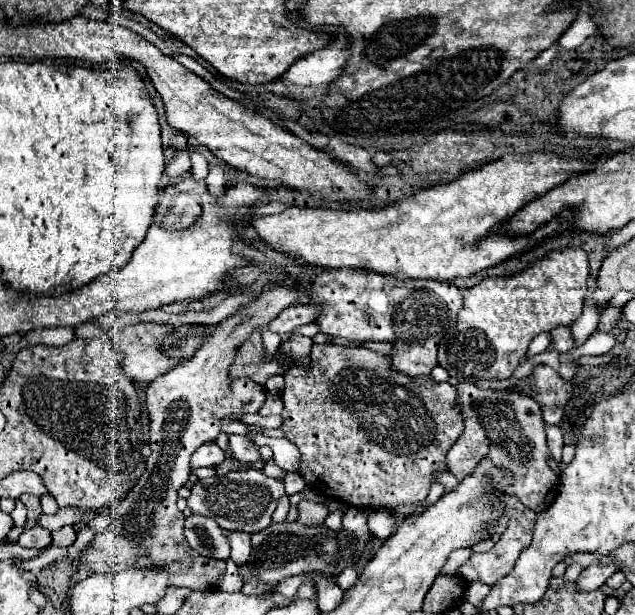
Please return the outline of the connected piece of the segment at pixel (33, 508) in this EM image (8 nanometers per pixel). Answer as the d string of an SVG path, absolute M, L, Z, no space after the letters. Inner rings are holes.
M21 494L21 498L19 498L25 506L27 506L27 528L31 528L33 524L35 524L35 520L37 520L37 516L41 514L41 502L39 502L39 498L35 498L35 496L31 496L31 494Z

